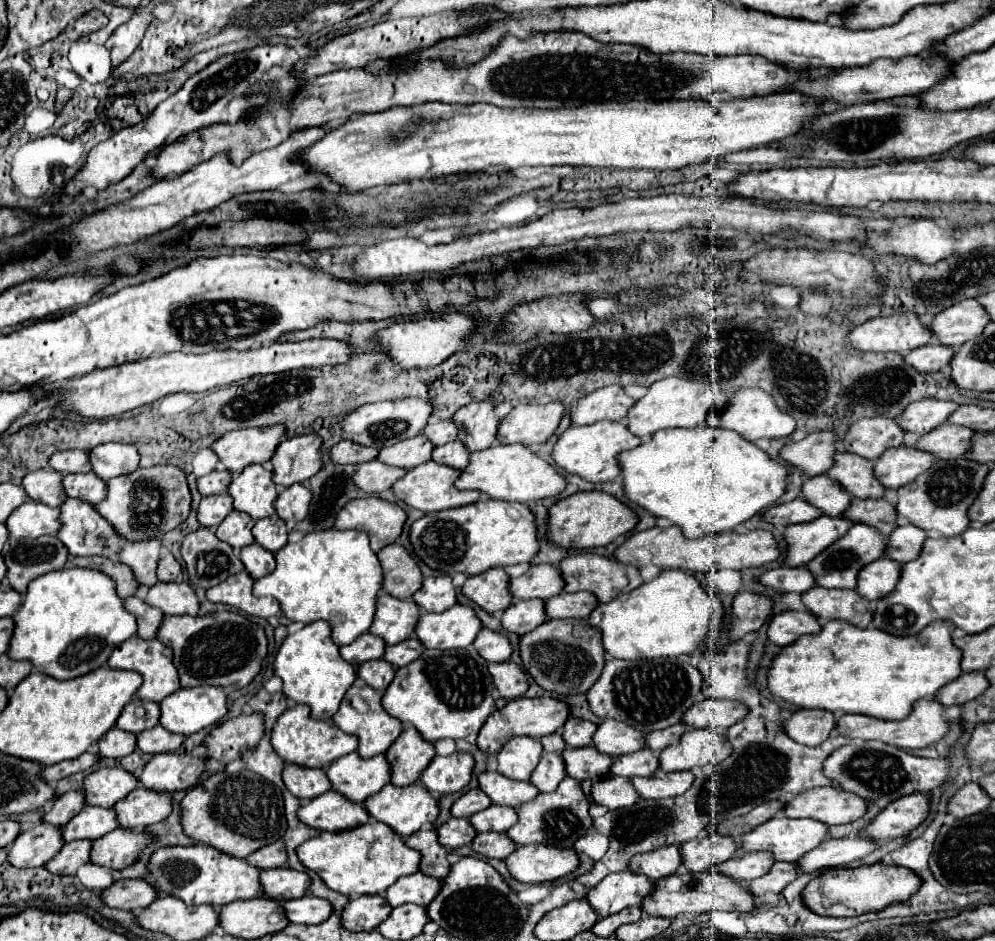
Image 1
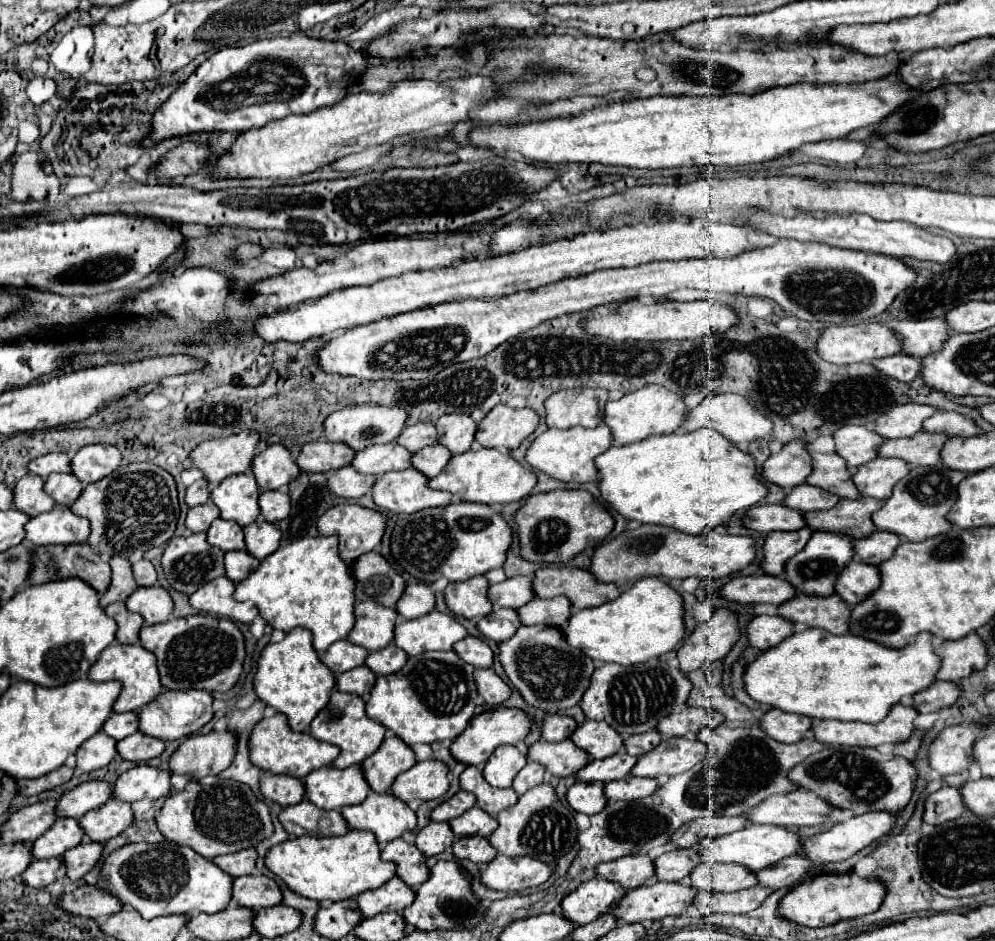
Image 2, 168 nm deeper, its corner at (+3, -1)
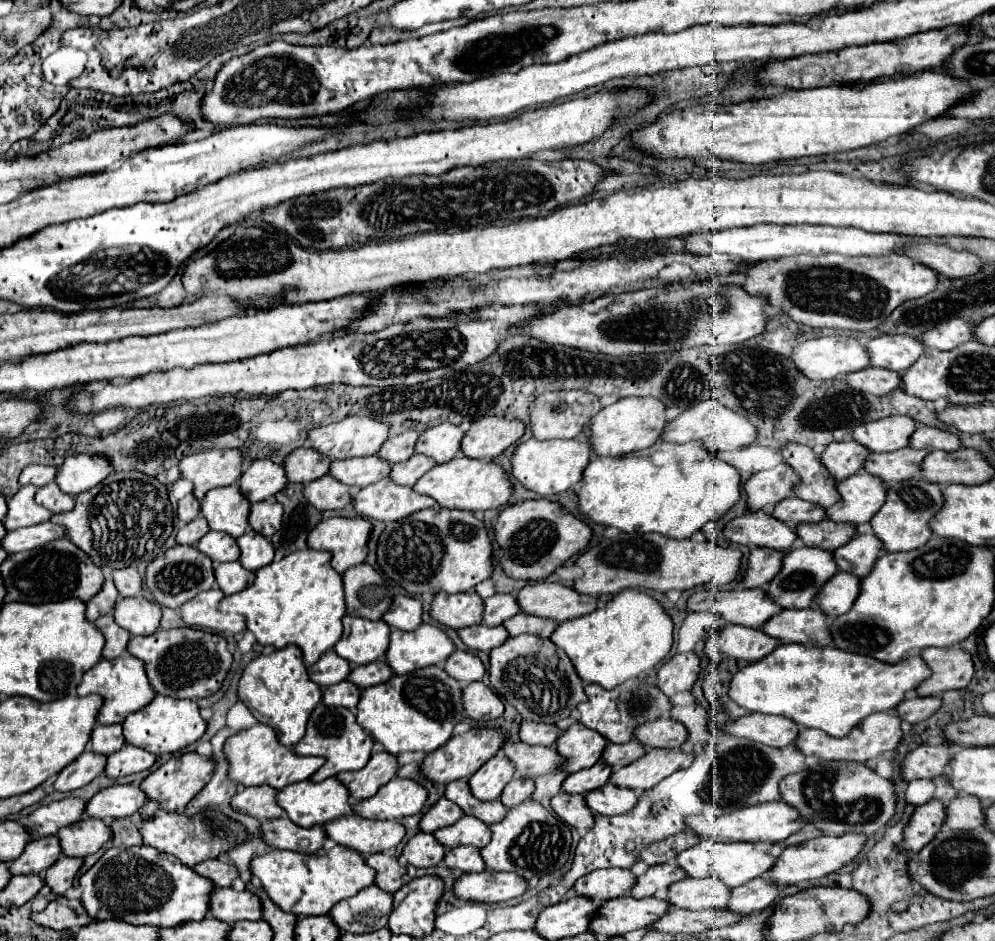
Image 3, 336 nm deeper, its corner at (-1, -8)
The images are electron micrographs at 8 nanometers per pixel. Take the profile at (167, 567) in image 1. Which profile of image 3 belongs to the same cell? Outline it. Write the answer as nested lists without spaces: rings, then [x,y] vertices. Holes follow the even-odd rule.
[[[136,568],[114,570],[112,580],[114,580],[120,596],[140,596],[140,592],[142,592],[142,578]]]

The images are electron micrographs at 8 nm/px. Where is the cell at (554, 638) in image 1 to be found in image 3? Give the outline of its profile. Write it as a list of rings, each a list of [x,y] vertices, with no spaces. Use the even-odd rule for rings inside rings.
[[[538,636],[508,638],[502,646],[494,648],[490,652],[488,678],[490,678],[492,690],[500,698],[504,698],[506,702],[510,702],[522,714],[522,718],[530,720],[530,722],[550,722],[550,724],[556,724],[558,720],[568,718],[570,712],[580,702],[584,702],[584,682],[576,676],[576,672],[572,672],[572,662],[564,654],[564,650],[556,648],[550,640],[540,640]]]

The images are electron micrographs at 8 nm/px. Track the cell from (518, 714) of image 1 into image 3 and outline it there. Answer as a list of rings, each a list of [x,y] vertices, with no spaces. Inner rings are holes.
[[[472,728],[464,732],[462,736],[452,736],[444,746],[424,756],[420,764],[422,776],[438,784],[448,784],[460,778],[470,778],[486,760],[490,760],[500,750],[500,746],[504,744],[504,738],[506,738],[504,730],[490,730],[490,728]]]

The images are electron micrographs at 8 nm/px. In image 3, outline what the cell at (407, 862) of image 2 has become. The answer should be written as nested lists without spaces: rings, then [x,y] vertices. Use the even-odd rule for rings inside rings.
[[[372,854],[372,856],[368,856],[366,864],[376,870],[374,884],[380,890],[394,894],[396,890],[402,888],[402,884],[404,884],[402,876],[406,874],[406,868],[396,858],[392,858],[390,854]]]

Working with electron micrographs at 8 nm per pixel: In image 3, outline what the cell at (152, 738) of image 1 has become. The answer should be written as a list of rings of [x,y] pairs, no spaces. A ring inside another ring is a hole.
[[[126,744],[126,746],[122,746],[122,750],[118,750],[106,758],[104,774],[108,778],[120,778],[120,776],[148,770],[152,764],[154,764],[154,756],[150,752],[144,752],[142,748]]]

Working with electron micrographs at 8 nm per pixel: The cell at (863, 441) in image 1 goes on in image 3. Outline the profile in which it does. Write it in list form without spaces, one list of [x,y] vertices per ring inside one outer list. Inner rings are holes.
[[[850,440],[850,442],[832,442],[820,454],[820,462],[830,472],[830,476],[836,482],[840,482],[840,480],[856,474],[862,468],[868,454],[870,452],[862,444],[856,444],[854,440]]]

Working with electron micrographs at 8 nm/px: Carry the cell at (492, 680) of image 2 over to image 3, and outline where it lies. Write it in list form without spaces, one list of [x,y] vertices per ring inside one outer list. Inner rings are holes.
[[[472,682],[462,688],[462,706],[464,714],[476,722],[496,720],[504,712],[502,700],[482,682]]]

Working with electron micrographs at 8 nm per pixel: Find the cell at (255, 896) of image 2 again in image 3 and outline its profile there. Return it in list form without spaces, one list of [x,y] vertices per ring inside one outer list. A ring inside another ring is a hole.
[[[214,888],[210,892],[210,914],[226,924],[260,920],[260,900],[248,890],[232,892],[232,888]]]

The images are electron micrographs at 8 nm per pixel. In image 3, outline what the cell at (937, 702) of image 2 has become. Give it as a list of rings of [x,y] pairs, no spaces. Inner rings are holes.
[[[928,696],[928,698],[908,698],[908,700],[902,700],[898,706],[896,706],[896,716],[904,722],[910,722],[910,724],[916,724],[916,722],[922,722],[922,720],[928,720],[938,708],[942,706],[942,700],[938,696]]]

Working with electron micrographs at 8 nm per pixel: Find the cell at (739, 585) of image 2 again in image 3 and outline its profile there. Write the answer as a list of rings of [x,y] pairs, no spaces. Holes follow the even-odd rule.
[[[742,588],[726,592],[702,590],[686,600],[686,608],[690,612],[714,612],[728,624],[746,628],[762,628],[766,620],[770,620],[782,610],[776,608],[770,600],[766,600],[764,588]]]

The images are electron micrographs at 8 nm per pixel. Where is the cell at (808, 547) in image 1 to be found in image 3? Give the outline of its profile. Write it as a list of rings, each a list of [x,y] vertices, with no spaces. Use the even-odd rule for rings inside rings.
[[[752,548],[748,556],[748,570],[744,572],[746,588],[764,588],[780,570],[784,554],[768,548]]]

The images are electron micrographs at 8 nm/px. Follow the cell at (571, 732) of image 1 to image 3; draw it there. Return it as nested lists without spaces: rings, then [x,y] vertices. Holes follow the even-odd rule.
[[[522,722],[518,736],[526,744],[540,744],[540,746],[554,746],[558,728],[552,724],[536,724],[536,722]]]

